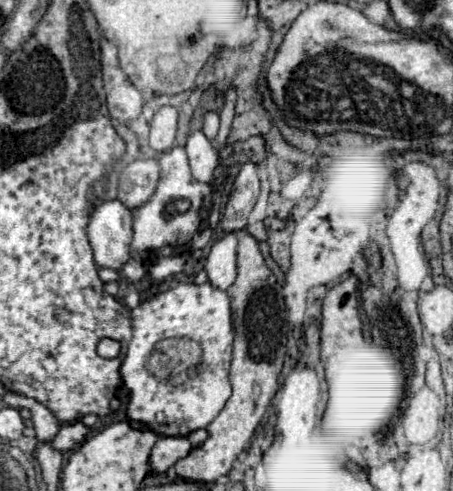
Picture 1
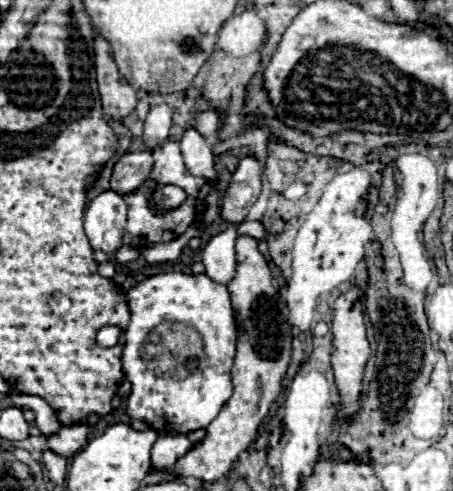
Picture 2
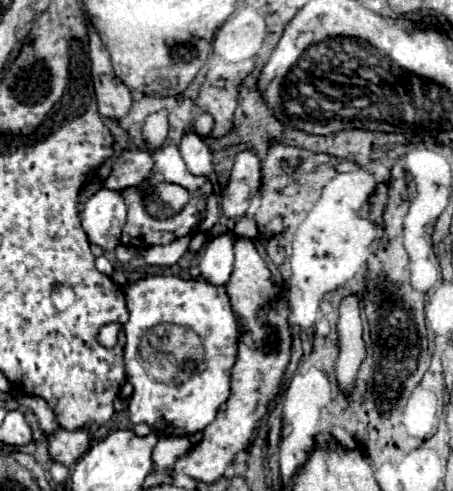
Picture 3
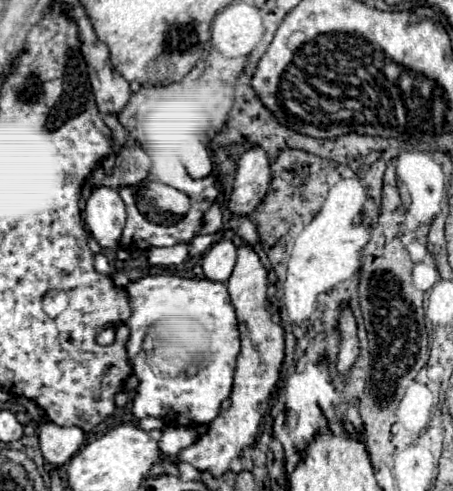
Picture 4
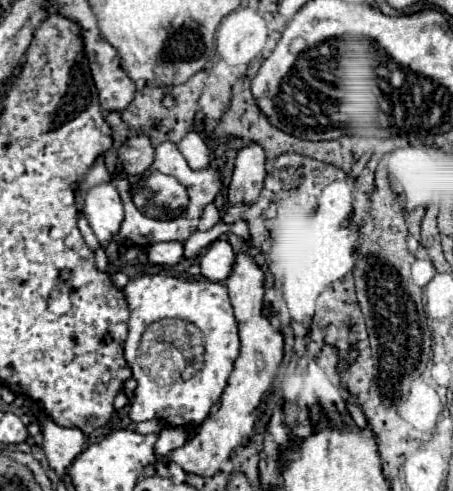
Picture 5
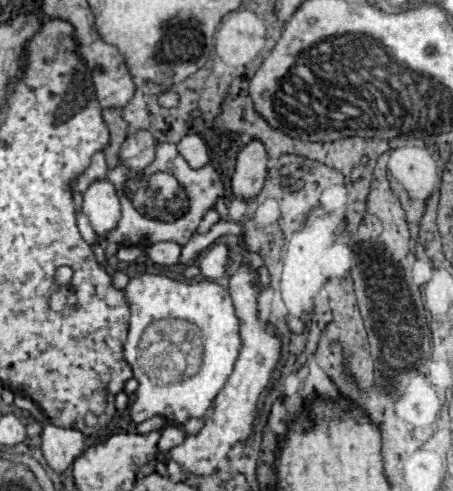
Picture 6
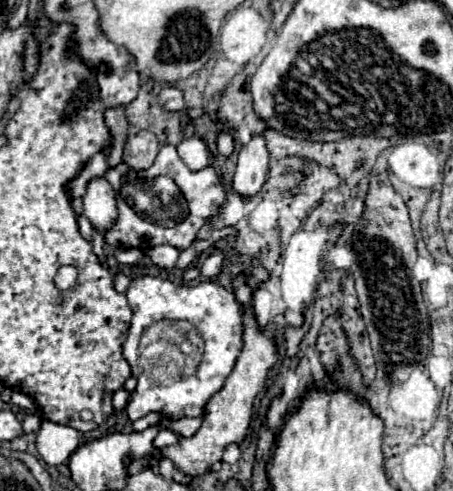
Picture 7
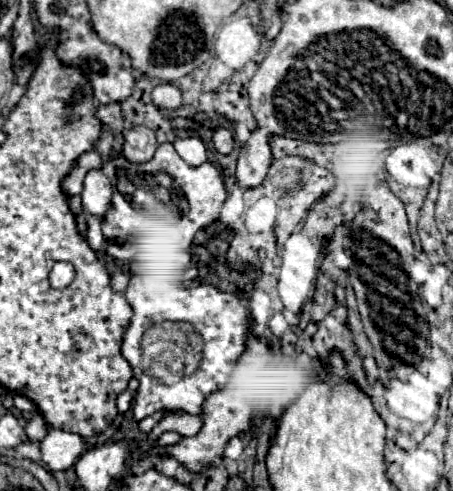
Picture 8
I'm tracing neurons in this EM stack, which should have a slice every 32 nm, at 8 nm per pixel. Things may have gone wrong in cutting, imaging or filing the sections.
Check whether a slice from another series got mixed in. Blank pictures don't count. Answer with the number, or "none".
none

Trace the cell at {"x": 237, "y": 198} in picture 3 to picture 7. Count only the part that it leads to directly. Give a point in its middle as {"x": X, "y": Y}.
{"x": 251, "y": 173}

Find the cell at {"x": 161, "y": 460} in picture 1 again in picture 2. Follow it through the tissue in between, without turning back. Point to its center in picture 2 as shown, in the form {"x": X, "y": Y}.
{"x": 169, "y": 448}

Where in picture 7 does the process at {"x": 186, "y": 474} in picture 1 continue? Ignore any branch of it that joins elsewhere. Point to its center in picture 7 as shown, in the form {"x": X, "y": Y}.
{"x": 227, "y": 415}

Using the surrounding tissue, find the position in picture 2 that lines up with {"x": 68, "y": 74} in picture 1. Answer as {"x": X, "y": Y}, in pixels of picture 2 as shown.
{"x": 64, "y": 73}

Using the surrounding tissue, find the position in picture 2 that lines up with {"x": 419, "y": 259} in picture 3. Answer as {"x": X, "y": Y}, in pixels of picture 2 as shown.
{"x": 412, "y": 257}

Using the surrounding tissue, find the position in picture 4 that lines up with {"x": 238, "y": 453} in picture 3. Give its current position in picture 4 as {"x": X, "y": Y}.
{"x": 245, "y": 449}

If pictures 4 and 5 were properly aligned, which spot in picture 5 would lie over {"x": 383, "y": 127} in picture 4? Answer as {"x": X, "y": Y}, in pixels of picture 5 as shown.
{"x": 382, "y": 127}

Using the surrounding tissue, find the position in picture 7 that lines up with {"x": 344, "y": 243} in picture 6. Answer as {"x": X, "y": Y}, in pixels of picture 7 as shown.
{"x": 346, "y": 241}

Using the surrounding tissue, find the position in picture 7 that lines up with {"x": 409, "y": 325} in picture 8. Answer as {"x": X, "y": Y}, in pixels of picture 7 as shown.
{"x": 410, "y": 322}

